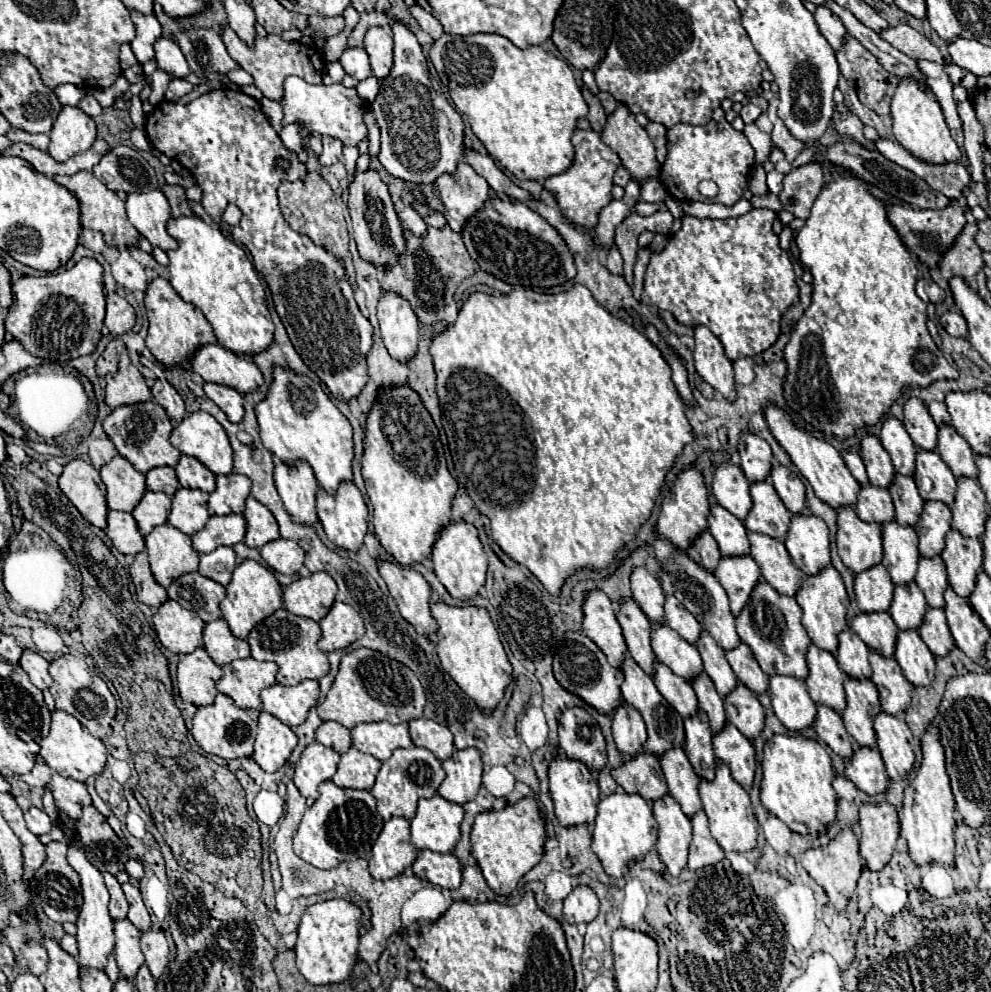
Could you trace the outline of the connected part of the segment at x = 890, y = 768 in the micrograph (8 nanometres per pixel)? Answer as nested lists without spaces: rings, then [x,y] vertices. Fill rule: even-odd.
[[[879,712],[875,716],[875,734],[877,748],[887,766],[887,774],[893,780],[901,780],[913,766],[913,734],[905,720]]]

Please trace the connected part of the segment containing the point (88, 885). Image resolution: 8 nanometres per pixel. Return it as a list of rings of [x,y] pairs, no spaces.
[[[59,812],[59,820],[53,822],[65,832],[65,838],[69,838],[69,852],[67,860],[73,866],[73,870],[81,878],[81,888],[83,888],[83,906],[77,918],[77,944],[79,944],[79,964],[81,966],[93,966],[93,968],[105,968],[107,954],[113,952],[115,948],[115,934],[113,934],[113,918],[109,916],[109,892],[105,888],[105,880],[101,872],[87,860],[85,848],[77,836],[75,822],[65,816],[65,812]]]

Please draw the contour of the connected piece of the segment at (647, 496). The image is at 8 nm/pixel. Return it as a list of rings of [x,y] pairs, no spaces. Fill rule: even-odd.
[[[575,284],[571,290],[557,294],[533,292],[531,288],[513,290],[509,294],[473,292],[461,306],[455,324],[447,326],[443,332],[437,332],[431,338],[429,352],[433,356],[437,372],[437,396],[443,410],[443,428],[455,462],[457,482],[465,486],[467,494],[475,500],[477,510],[489,516],[493,540],[515,562],[527,566],[553,596],[561,592],[563,582],[575,570],[583,566],[589,566],[591,570],[607,568],[613,562],[615,552],[627,540],[631,540],[639,526],[649,518],[667,470],[683,450],[683,446],[687,442],[693,442],[691,426],[683,412],[685,404],[671,380],[671,368],[659,348],[629,322],[613,316],[603,306],[599,306],[585,286]]]

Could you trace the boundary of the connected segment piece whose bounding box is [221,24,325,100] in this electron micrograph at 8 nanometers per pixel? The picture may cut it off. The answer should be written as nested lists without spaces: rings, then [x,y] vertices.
[[[227,24],[221,26],[221,38],[225,42],[225,48],[227,48],[229,56],[233,56],[233,60],[237,60],[237,64],[245,72],[249,72],[253,76],[255,86],[269,100],[279,100],[281,98],[283,80],[287,76],[291,76],[291,74],[301,76],[309,84],[321,84],[321,74],[323,74],[325,58],[323,58],[323,52],[317,50],[317,48],[313,48],[313,46],[307,46],[307,44],[301,44],[301,42],[287,42],[279,34],[267,34],[265,38],[261,38],[259,34],[255,34],[255,44],[253,46],[247,46],[233,32],[233,28],[229,28]]]

